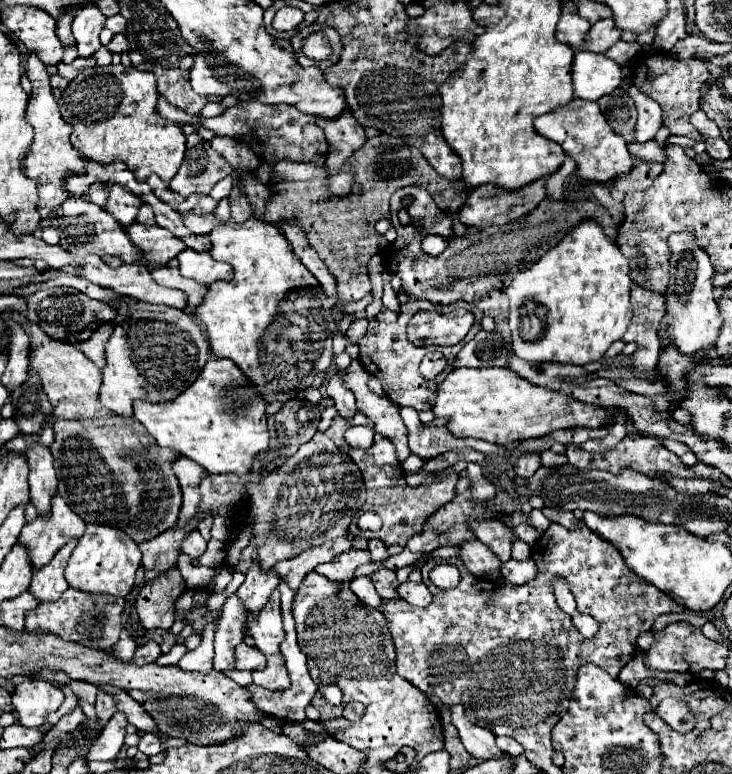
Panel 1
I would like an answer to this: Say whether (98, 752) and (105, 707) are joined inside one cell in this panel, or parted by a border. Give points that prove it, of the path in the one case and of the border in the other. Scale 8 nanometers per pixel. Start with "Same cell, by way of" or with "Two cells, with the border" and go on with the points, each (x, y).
Two cells, with the border (102, 725), (105, 725), (117, 712)

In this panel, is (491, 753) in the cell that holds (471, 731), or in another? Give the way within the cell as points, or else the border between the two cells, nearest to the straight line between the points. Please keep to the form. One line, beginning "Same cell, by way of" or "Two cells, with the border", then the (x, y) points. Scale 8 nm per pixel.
Same cell, by way of (478, 745)

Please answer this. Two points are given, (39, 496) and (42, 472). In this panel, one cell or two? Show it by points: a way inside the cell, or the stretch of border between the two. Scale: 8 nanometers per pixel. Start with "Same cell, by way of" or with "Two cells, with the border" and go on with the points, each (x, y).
Same cell, by way of (37, 492)

